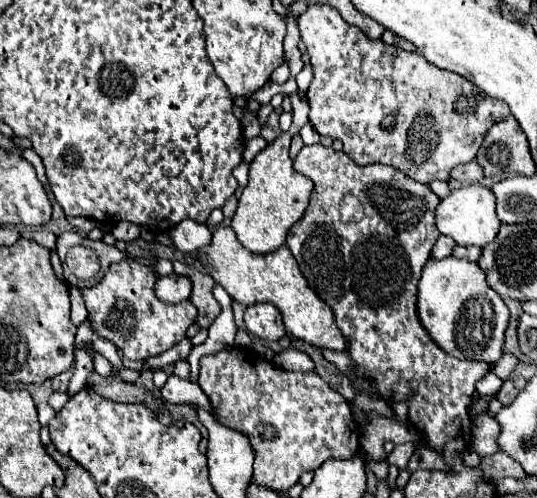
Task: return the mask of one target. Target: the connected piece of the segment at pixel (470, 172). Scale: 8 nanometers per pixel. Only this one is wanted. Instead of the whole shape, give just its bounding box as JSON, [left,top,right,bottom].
[452,160,484,184]

